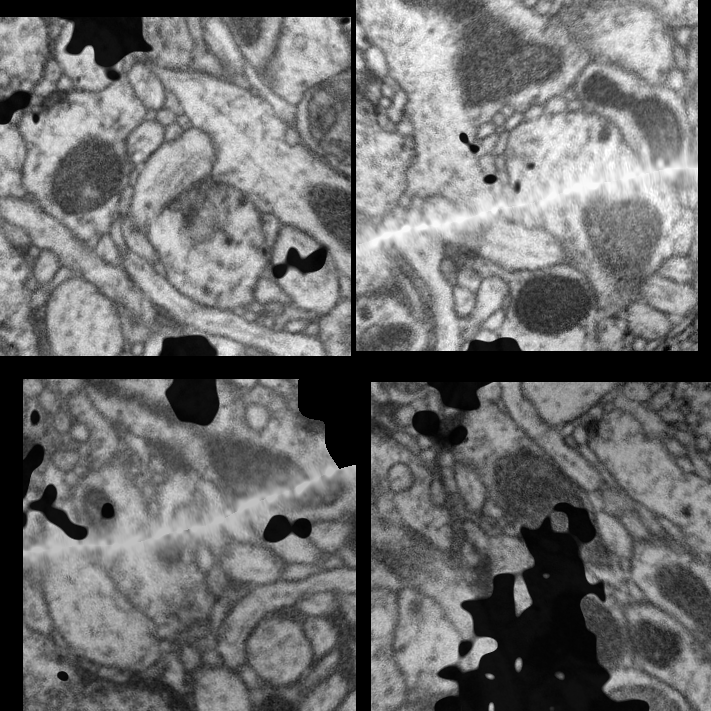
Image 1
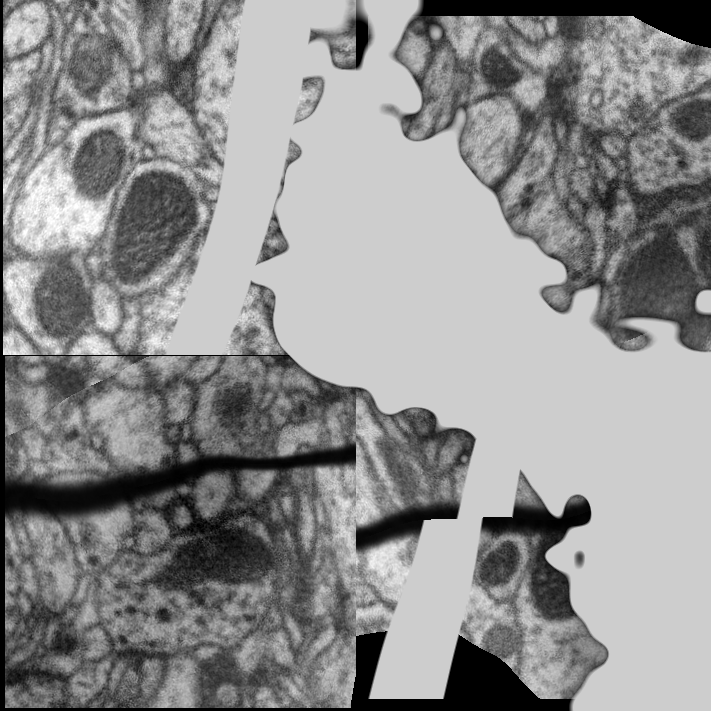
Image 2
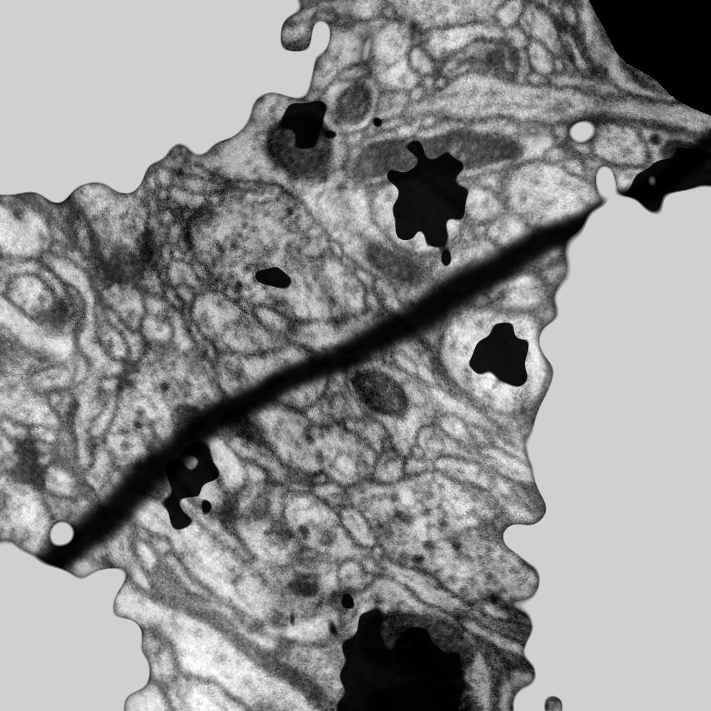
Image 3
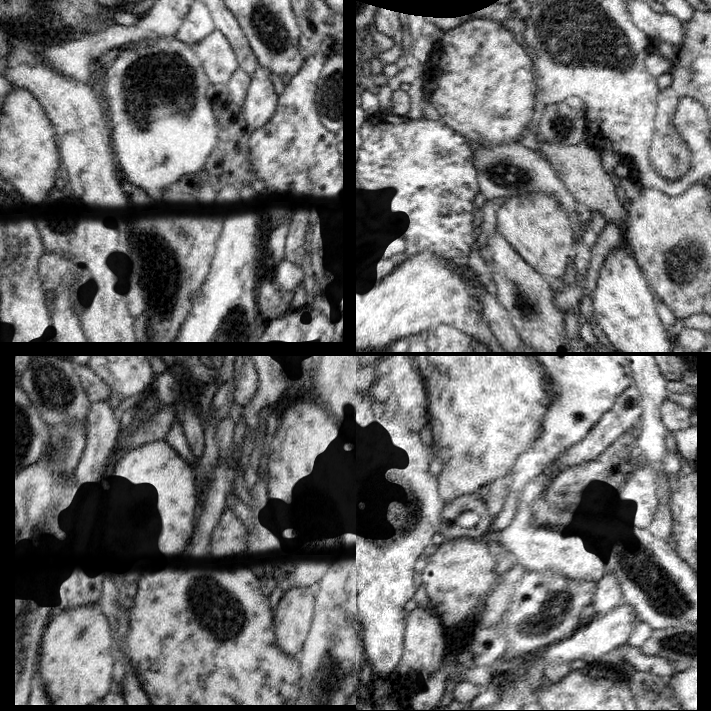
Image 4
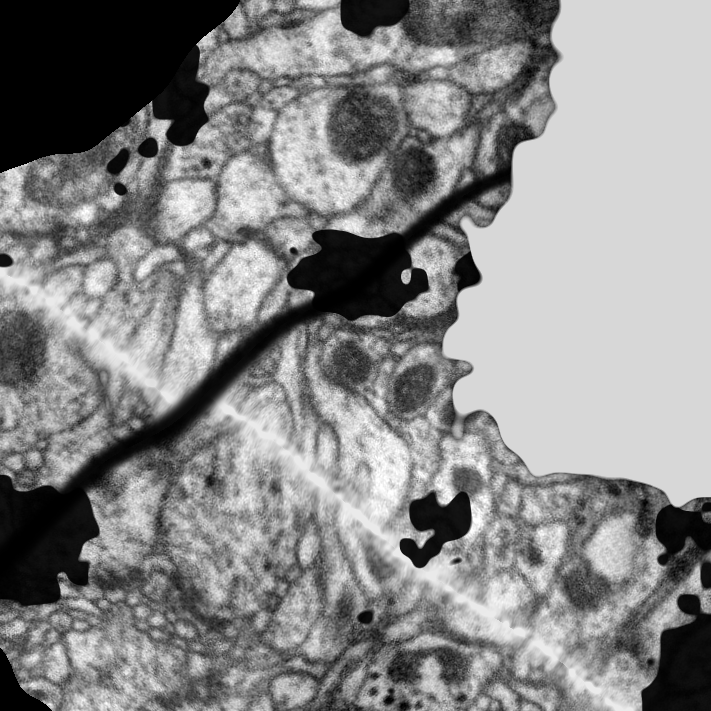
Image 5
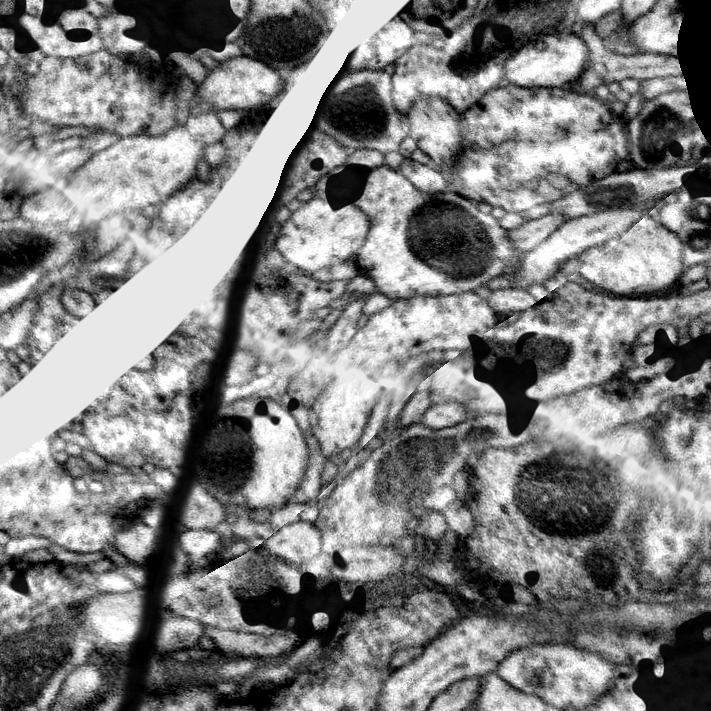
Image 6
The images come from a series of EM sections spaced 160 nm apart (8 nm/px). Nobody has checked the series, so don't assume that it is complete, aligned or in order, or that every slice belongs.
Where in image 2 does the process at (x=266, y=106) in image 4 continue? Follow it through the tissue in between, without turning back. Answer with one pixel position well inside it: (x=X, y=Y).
(x=207, y=361)

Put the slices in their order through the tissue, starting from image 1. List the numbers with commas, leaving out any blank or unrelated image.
1, 6, 2, 3, 5, 4

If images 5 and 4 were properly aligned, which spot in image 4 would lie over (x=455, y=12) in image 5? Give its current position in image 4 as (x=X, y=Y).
(x=340, y=642)

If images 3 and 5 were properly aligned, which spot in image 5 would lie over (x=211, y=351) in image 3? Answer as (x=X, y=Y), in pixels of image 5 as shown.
(x=340, y=635)

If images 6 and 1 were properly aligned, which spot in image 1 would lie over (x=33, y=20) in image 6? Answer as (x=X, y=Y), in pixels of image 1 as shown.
(x=180, y=462)

